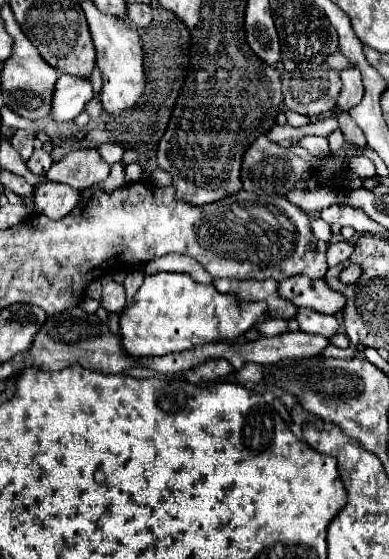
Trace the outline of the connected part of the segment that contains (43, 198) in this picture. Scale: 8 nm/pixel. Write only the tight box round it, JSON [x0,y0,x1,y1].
[34,183,80,219]

